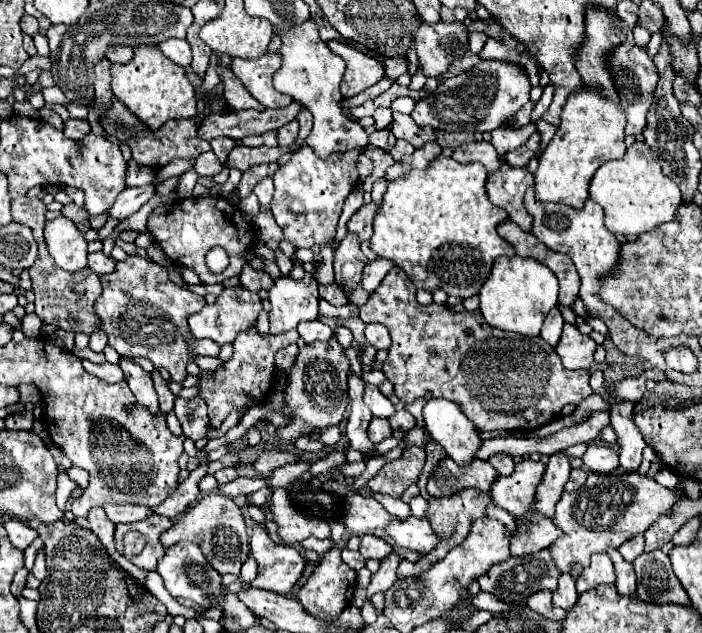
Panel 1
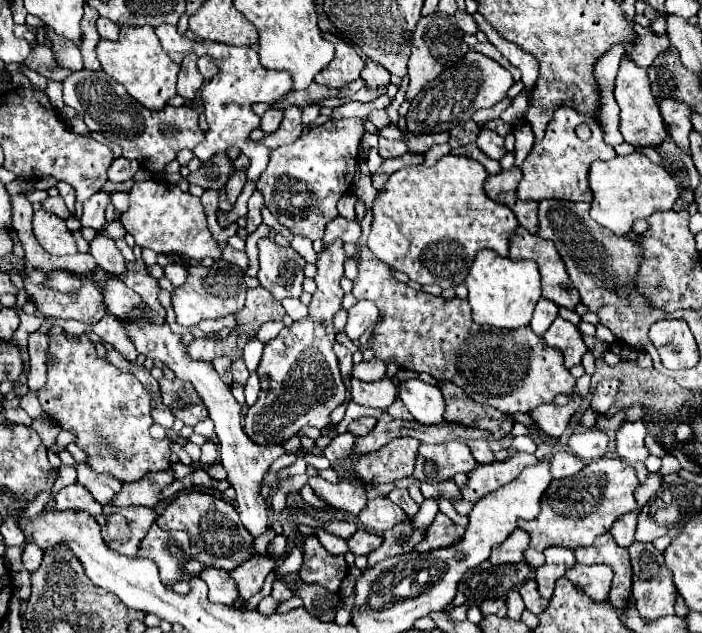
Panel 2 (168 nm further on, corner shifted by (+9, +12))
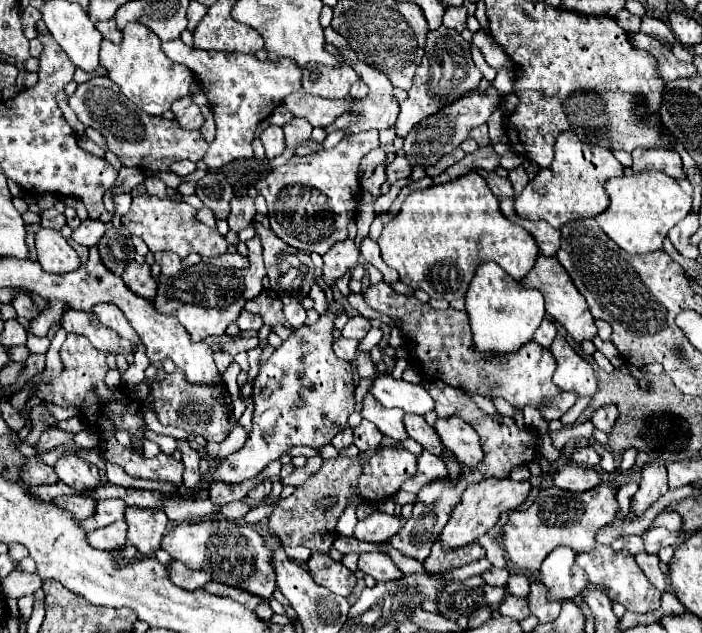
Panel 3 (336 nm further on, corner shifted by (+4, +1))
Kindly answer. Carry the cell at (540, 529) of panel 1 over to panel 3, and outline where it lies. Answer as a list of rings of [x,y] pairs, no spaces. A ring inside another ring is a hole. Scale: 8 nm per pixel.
[[[490,567],[488,571],[482,573],[484,581],[488,585],[494,585],[494,587],[500,587],[500,585],[506,585],[508,577],[510,577],[510,571],[508,569],[500,569],[500,567]]]

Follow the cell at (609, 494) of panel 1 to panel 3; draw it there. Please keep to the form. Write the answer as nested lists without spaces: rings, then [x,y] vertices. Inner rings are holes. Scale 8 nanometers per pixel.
[[[600,483],[592,491],[564,491],[558,487],[548,487],[542,495],[534,499],[534,505],[526,511],[516,511],[510,515],[508,523],[504,525],[506,543],[504,549],[518,567],[528,571],[538,571],[542,561],[554,551],[556,547],[572,547],[572,551],[592,551],[596,545],[596,533],[612,525],[620,511],[616,501],[616,487],[612,483]]]

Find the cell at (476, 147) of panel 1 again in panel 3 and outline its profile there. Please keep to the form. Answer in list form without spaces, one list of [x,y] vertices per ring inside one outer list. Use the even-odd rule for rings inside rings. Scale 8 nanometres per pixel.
[[[478,169],[478,173],[486,179],[488,187],[496,197],[514,197],[514,189],[508,177],[500,177],[496,171],[484,171],[484,169]]]

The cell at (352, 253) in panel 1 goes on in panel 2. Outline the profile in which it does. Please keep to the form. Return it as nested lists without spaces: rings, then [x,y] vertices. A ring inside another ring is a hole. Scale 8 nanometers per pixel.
[[[335,242],[331,244],[331,248],[319,252],[319,260],[317,260],[317,274],[315,274],[315,284],[317,290],[313,294],[313,300],[309,304],[309,314],[303,320],[293,322],[291,326],[285,326],[277,338],[269,340],[265,344],[263,350],[263,358],[259,362],[257,368],[257,376],[259,376],[259,400],[247,410],[245,418],[243,418],[243,432],[255,442],[255,444],[279,444],[283,440],[293,438],[301,428],[327,428],[331,422],[331,412],[341,406],[347,398],[347,388],[339,370],[339,360],[333,352],[333,344],[335,344],[335,328],[333,328],[333,316],[335,312],[341,308],[341,300],[345,296],[345,292],[339,286],[339,280],[343,276],[343,264],[345,264],[345,252],[343,252],[343,244]]]

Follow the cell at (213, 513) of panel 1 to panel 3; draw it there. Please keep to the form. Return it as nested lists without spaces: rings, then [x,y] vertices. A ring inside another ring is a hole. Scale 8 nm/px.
[[[198,521],[198,523],[178,523],[162,539],[162,549],[166,549],[174,559],[182,561],[190,569],[202,569],[212,575],[214,581],[246,589],[270,599],[276,589],[276,573],[272,567],[272,551],[266,547],[262,535],[252,527],[236,525],[232,521]]]

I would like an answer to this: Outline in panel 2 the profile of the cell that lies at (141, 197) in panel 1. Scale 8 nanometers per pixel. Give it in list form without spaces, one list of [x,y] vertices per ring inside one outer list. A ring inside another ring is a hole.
[[[97,192],[95,196],[91,196],[85,204],[83,204],[83,214],[79,218],[81,228],[93,228],[97,232],[101,232],[103,224],[105,224],[105,206],[109,202],[109,194],[105,192]]]

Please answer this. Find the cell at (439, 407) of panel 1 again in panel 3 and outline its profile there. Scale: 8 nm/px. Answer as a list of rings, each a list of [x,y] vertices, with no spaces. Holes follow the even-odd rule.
[[[380,375],[372,383],[372,395],[384,407],[400,407],[404,413],[426,417],[434,411],[434,399],[422,385],[412,385],[402,379],[392,379],[392,375]]]

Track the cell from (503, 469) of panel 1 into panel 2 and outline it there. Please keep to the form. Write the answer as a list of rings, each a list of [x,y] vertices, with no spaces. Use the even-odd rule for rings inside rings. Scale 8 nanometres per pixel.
[[[473,440],[473,442],[469,442],[469,450],[471,450],[473,458],[479,464],[491,464],[495,460],[495,454],[491,452],[491,448],[489,448],[489,444],[485,440]]]

